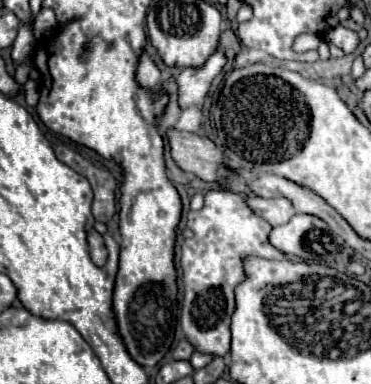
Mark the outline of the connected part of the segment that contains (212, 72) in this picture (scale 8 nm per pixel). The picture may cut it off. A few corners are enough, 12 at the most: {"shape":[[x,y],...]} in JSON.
{"shape":[[221,49],[179,73],[181,109],[203,105],[213,77],[227,63]]}

